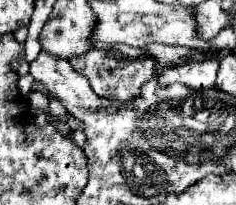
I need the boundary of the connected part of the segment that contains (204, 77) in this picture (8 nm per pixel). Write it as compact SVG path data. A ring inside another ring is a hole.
M188 60L188 86L192 88L214 88L218 72L218 60Z

